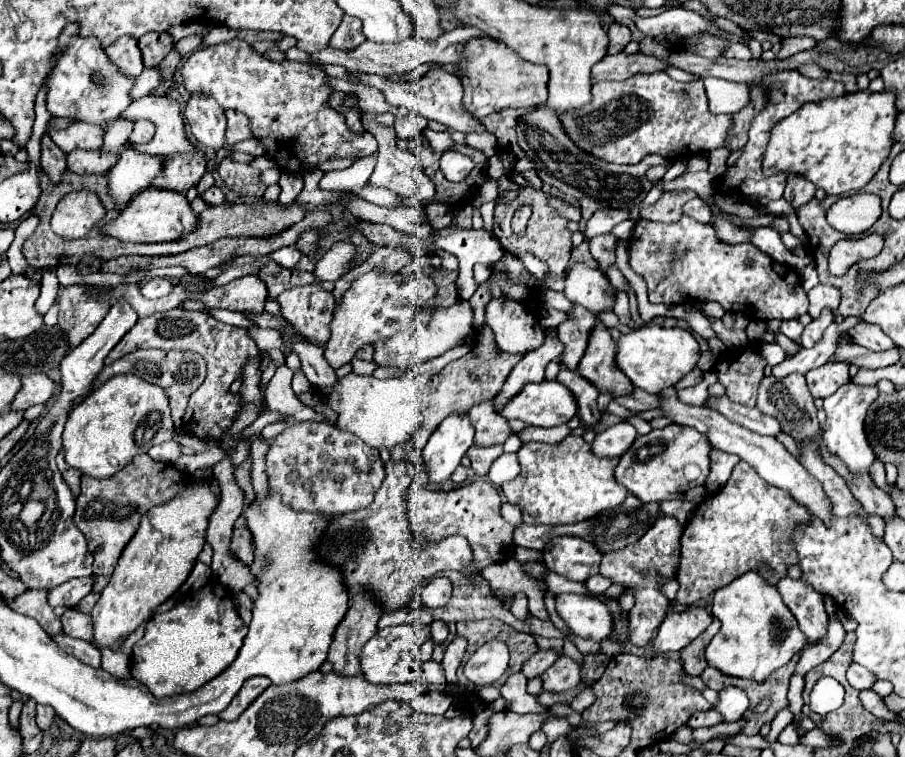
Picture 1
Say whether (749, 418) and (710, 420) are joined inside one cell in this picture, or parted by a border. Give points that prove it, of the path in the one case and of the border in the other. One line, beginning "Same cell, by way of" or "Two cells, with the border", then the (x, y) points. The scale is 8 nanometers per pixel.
Two cells, with the border (705, 406), (718, 411), (729, 421), (749, 431), (759, 435), (776, 437)

